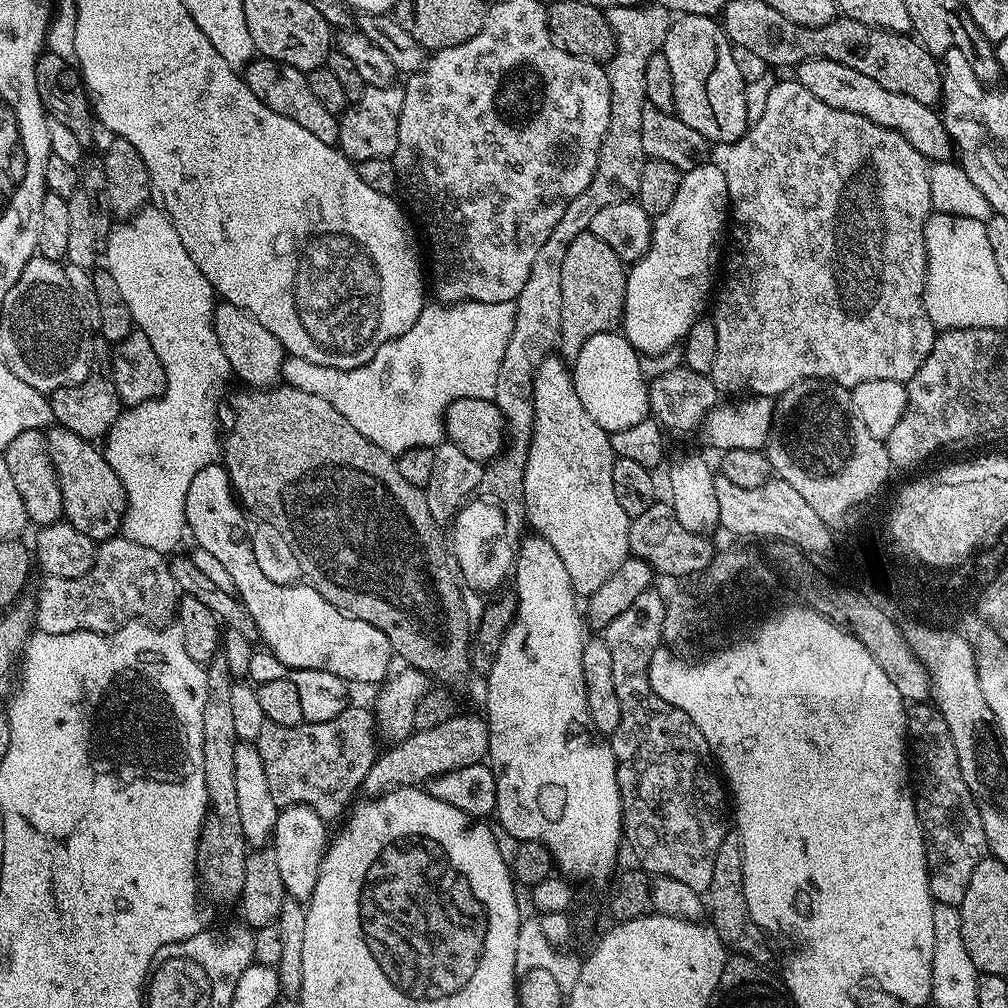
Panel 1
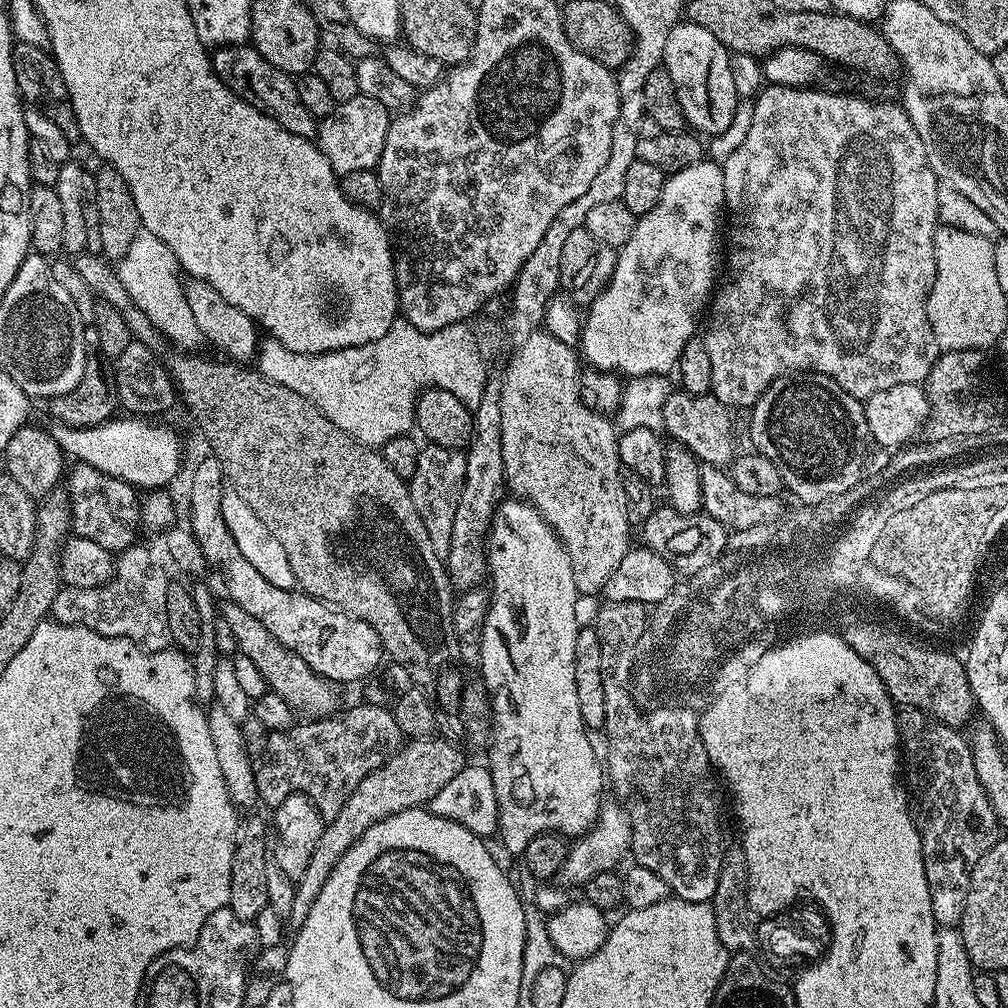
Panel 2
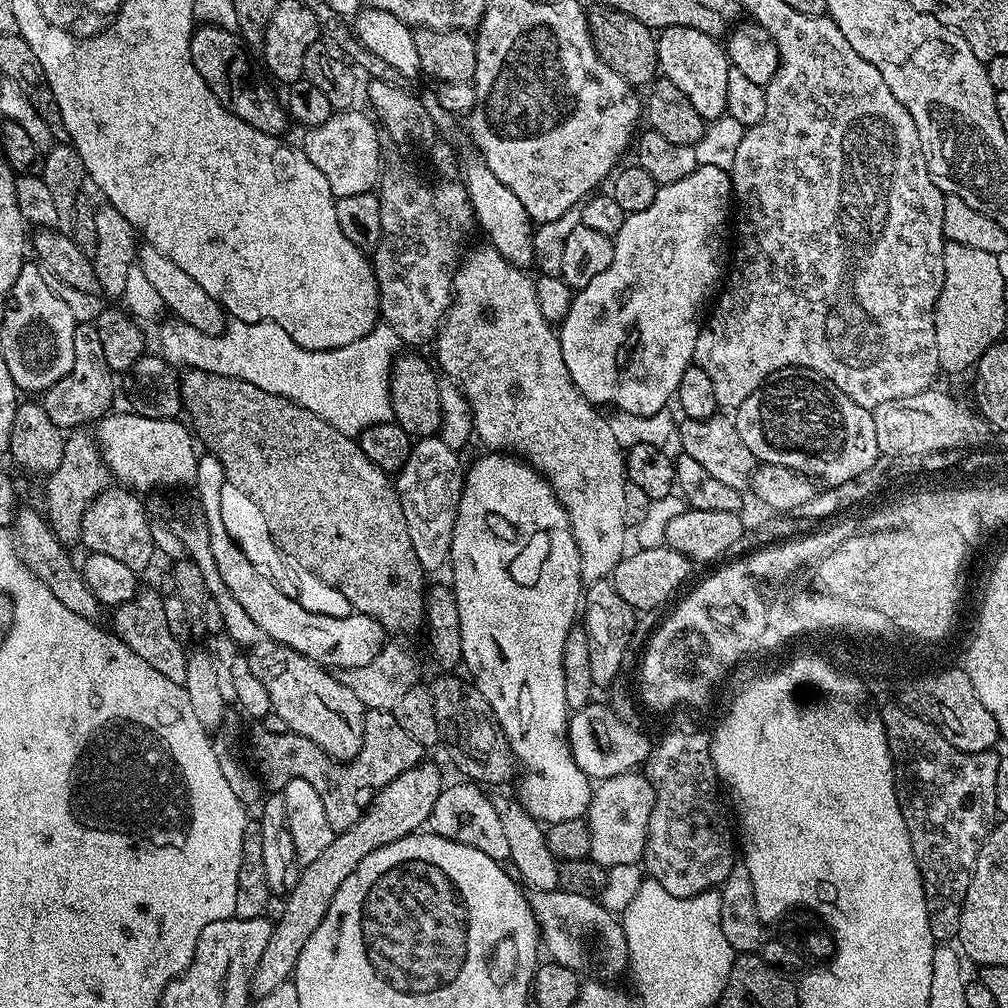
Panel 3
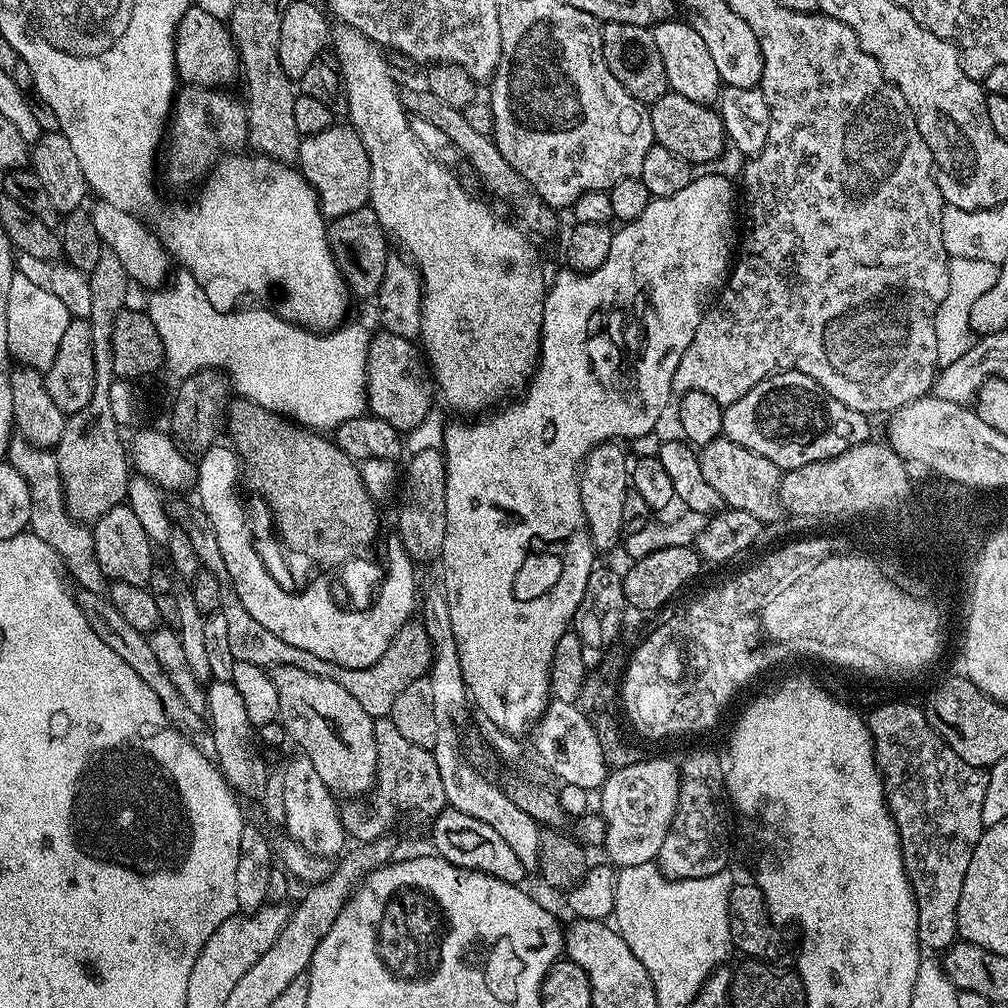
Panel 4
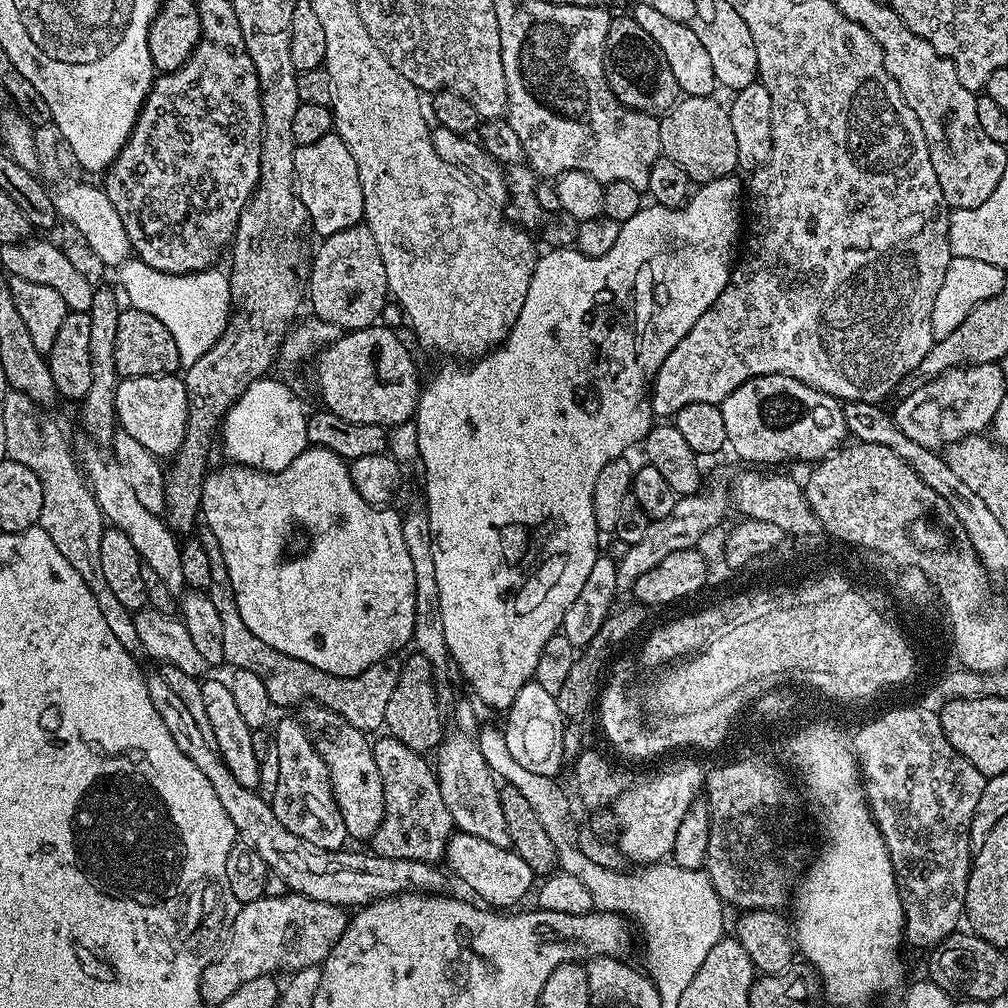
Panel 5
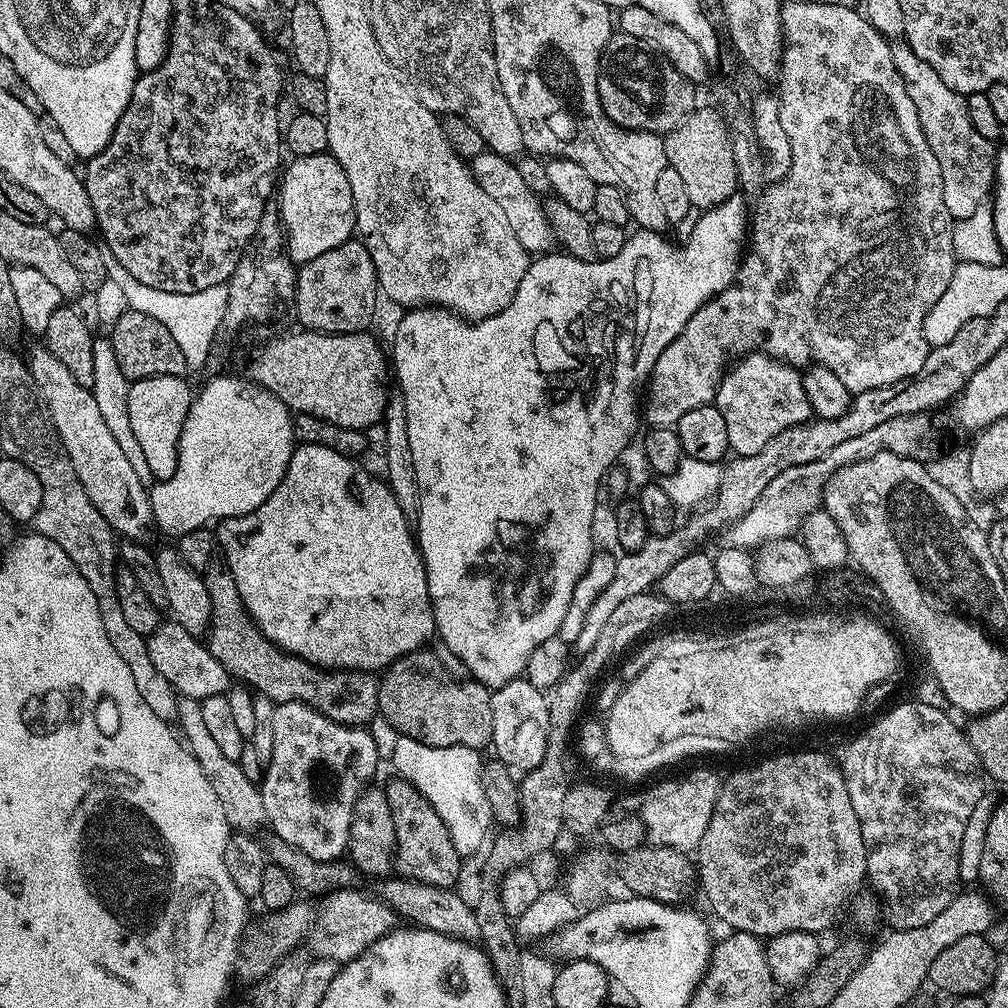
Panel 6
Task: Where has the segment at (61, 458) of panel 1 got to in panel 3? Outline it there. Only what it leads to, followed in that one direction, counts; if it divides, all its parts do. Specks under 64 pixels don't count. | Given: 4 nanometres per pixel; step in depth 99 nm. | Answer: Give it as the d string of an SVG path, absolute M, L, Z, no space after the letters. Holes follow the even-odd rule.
M109 486L90 502L86 518L82 518L80 544L86 546L88 552L107 554L140 574L158 556L152 537L152 525L145 501L135 491L123 486Z

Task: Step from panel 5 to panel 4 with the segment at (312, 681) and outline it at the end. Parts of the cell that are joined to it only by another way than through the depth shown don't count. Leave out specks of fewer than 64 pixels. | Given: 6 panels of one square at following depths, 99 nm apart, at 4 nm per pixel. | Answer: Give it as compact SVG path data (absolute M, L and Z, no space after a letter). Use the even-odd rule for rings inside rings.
M169 499L166 504L168 519L172 521L175 527L186 534L186 542L194 549L194 554L198 554L198 562L201 568L210 570L216 580L221 581L218 586L218 598L220 606L218 611L226 618L226 631L230 641L230 654L234 654L236 661L253 663L265 670L271 670L278 666L294 666L298 670L306 670L310 674L318 674L322 678L330 678L330 682L338 682L354 696L358 706L366 710L373 718L384 718L389 715L394 706L394 698L410 686L410 682L425 679L430 665L432 665L432 650L428 643L428 635L424 629L423 623L409 622L394 634L390 646L386 646L386 654L374 662L374 666L365 668L347 668L338 666L334 662L326 662L322 658L310 654L306 650L298 650L298 646L290 646L290 642L282 642L278 634L270 634L262 622L254 622L250 614L246 614L246 606L238 598L238 594L232 589L232 585L227 581L226 561L222 558L222 550L218 547L218 537L214 534L214 526L210 518L200 509L199 503L188 500Z

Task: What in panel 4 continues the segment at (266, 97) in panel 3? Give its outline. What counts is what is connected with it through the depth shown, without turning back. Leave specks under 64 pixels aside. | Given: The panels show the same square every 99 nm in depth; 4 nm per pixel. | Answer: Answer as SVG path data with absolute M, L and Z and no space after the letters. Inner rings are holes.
M191 7L186 10L186 14L182 14L182 18L178 22L176 27L176 37L174 38L174 62L176 63L176 74L181 81L187 82L189 85L198 88L218 88L223 89L225 86L232 86L228 84L237 83L238 77L241 75L242 69L240 66L240 54L236 50L236 41L232 39L232 33L229 25L225 21L214 18L214 14L206 14L206 10L202 10L198 7Z

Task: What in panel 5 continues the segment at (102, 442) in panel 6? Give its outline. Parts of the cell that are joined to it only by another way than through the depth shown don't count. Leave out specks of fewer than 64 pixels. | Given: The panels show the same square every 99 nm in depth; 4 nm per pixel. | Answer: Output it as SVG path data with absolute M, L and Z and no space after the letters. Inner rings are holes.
M92 446L84 452L82 456L82 470L86 475L89 488L92 489L92 497L98 502L100 512L104 515L105 521L111 527L122 530L126 538L130 538L134 550L138 550L144 567L156 571L158 578L166 582L166 590L174 594L180 594L185 591L186 585L182 578L182 554L180 553L181 541L168 528L168 521L164 516L155 516L150 514L150 510L145 510L142 501L136 495L126 482L126 474L122 474L120 464L116 457L104 452L103 447Z

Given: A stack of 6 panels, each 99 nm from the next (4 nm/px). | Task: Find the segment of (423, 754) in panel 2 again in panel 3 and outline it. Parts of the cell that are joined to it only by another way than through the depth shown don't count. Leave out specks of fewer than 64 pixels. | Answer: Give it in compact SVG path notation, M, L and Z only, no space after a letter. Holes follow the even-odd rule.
M429 762L415 764L410 770L398 774L386 787L377 792L371 804L364 809L362 818L350 830L333 835L330 846L314 858L314 862L303 865L300 880L287 895L286 910L272 925L270 942L266 942L266 950L262 950L262 958L258 958L258 966L252 975L253 997L259 998L270 994L270 990L282 986L296 971L298 954L302 954L302 946L310 942L310 934L318 930L322 918L326 918L326 910L330 910L330 902L334 894L338 894L338 886L350 878L354 866L366 858L374 850L386 846L403 836L411 836L413 832L423 829L430 818L430 810L434 810L434 802L438 802L438 794L446 786L446 780Z

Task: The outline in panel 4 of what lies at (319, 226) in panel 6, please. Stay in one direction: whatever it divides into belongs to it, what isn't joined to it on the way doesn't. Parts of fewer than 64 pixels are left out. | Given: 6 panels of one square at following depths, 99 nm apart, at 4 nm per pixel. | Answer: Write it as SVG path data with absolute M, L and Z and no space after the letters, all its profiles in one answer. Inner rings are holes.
M333 123L331 128L313 136L305 136L300 142L299 171L308 179L308 185L320 199L320 212L326 218L350 214L350 210L363 208L369 203L370 158L362 140L347 123Z

